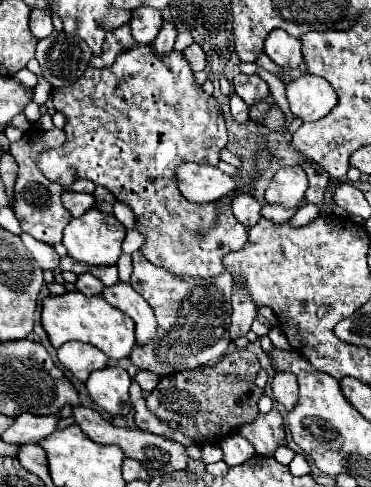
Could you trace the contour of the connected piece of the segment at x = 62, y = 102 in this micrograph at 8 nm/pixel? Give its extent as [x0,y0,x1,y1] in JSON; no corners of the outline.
[37,45,247,279]

